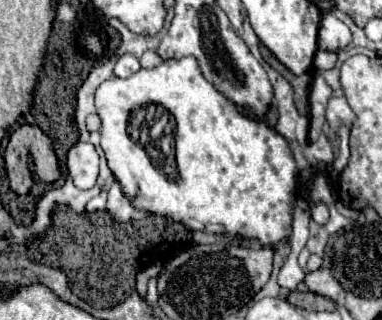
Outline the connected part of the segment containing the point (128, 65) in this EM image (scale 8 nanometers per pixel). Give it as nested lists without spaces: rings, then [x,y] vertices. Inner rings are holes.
[[[131,54],[121,56],[117,60],[117,64],[115,64],[115,76],[119,76],[119,78],[127,78],[127,76],[135,74],[137,70],[139,70],[139,60],[135,56],[131,56]]]

